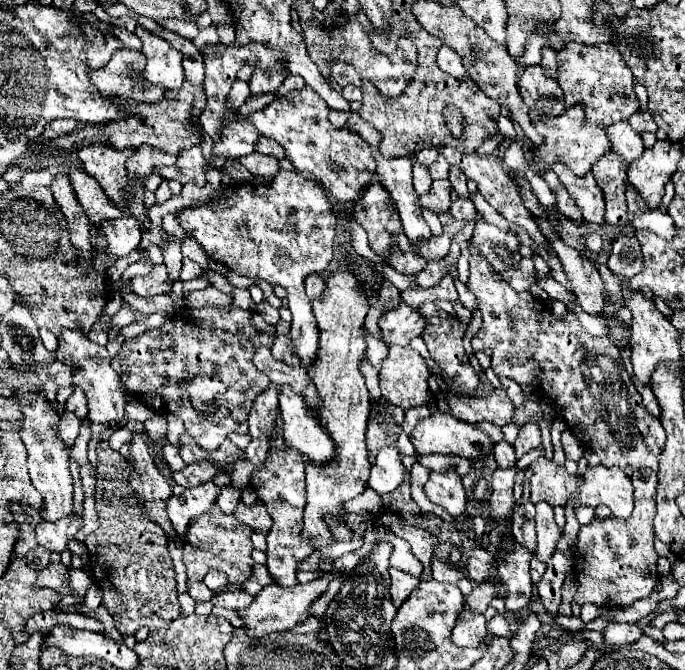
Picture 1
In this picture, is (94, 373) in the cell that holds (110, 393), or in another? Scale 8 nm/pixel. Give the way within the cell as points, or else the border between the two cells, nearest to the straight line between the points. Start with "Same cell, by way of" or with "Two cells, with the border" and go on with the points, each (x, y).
Same cell, by way of (100, 385)

